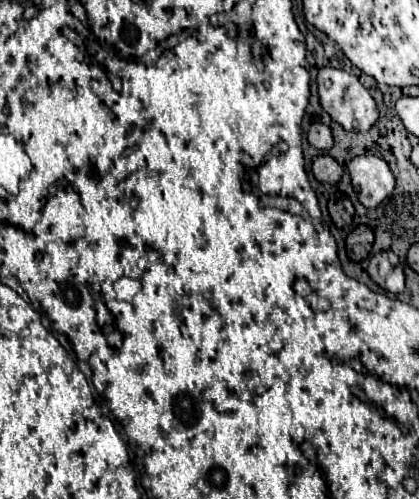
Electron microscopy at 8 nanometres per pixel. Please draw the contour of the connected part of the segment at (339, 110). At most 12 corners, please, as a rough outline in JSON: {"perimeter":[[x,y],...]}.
{"perimeter":[[318,71],[322,109],[346,131],[368,131],[380,117],[358,77]]}

